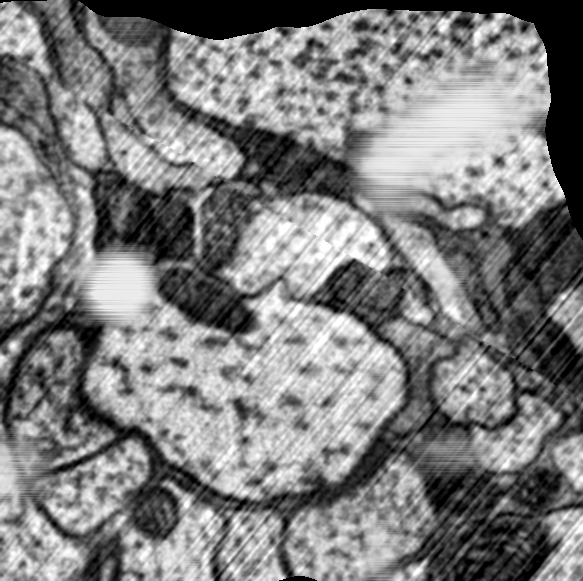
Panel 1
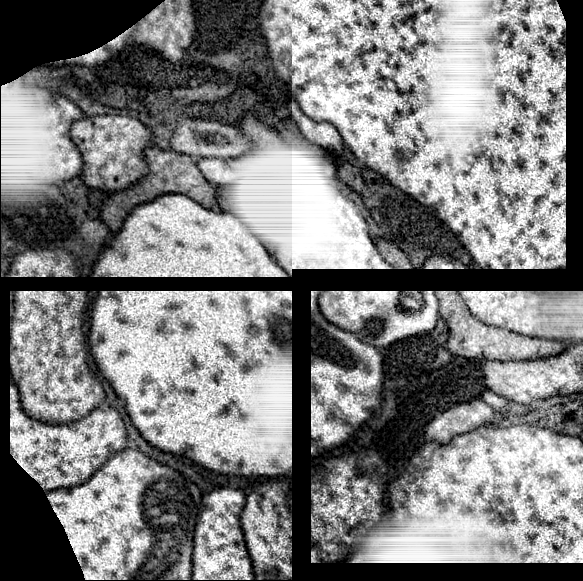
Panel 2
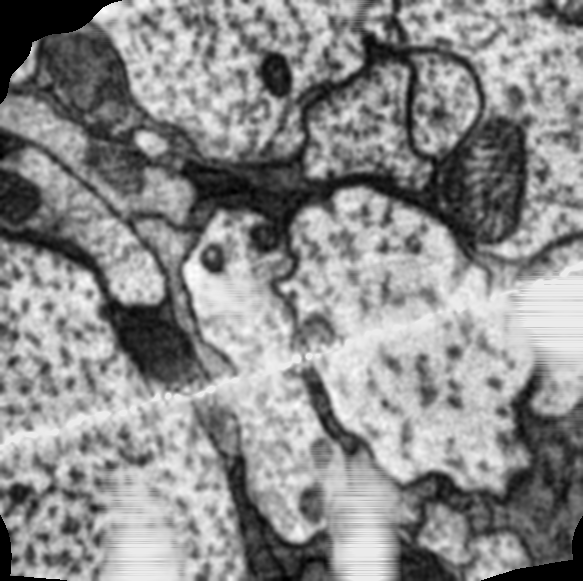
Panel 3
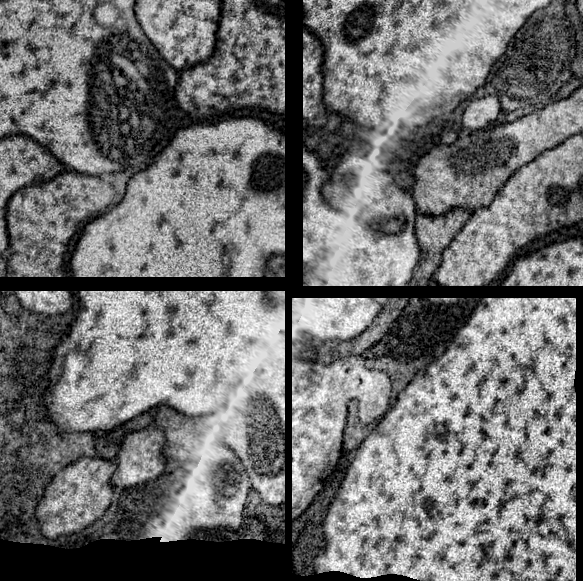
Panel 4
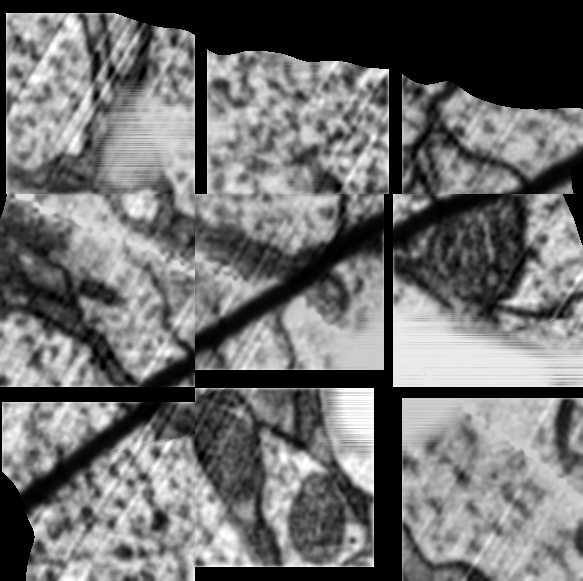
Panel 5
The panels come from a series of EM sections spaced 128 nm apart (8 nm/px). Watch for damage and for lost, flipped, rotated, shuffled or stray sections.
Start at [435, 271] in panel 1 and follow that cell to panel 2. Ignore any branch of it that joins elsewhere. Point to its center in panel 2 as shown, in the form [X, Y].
[205, 137]

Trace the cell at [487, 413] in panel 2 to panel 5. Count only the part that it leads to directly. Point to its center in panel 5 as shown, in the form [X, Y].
[140, 198]

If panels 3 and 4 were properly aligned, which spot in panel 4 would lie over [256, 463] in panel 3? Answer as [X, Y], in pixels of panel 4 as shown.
[334, 440]

